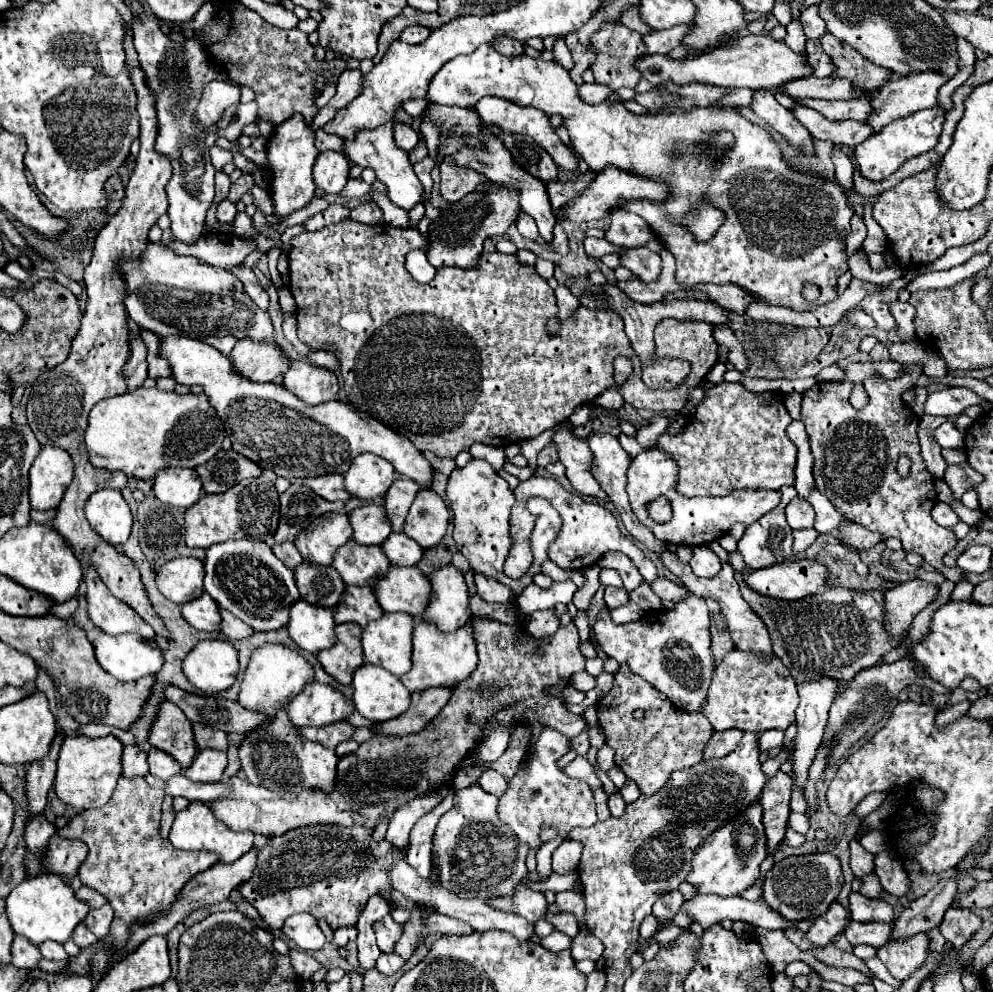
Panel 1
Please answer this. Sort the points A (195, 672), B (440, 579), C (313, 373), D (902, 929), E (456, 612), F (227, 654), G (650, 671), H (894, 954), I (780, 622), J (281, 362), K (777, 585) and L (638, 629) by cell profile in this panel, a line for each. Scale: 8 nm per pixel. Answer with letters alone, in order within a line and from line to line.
A F
B E
C
D
G L
H
I
J
K

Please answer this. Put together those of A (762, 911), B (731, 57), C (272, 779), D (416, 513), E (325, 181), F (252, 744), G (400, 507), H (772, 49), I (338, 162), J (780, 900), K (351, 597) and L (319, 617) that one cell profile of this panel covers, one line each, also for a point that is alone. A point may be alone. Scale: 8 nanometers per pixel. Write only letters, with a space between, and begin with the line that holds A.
A
B H
C F
D
E I
G
J
K
L

